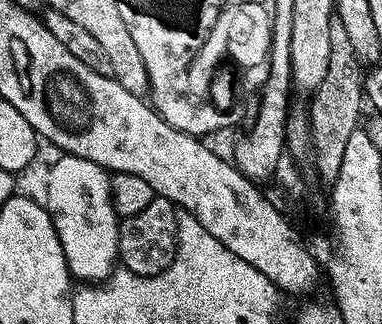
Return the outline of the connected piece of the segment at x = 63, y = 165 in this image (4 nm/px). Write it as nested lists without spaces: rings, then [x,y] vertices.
[[[62,154],[57,158],[61,159],[54,161],[53,168],[49,171],[49,180],[45,183],[43,206],[49,212],[59,241],[63,245],[69,274],[77,281],[104,281],[113,274],[115,264],[118,262],[117,242],[120,235],[119,216],[113,208],[113,185],[110,172],[104,167],[95,165],[95,161],[87,161],[74,155]]]

